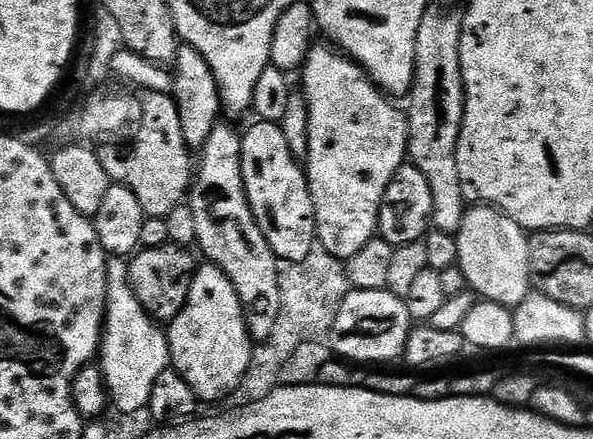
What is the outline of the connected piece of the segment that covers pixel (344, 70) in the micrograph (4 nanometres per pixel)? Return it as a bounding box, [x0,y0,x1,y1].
[302,45,408,261]

